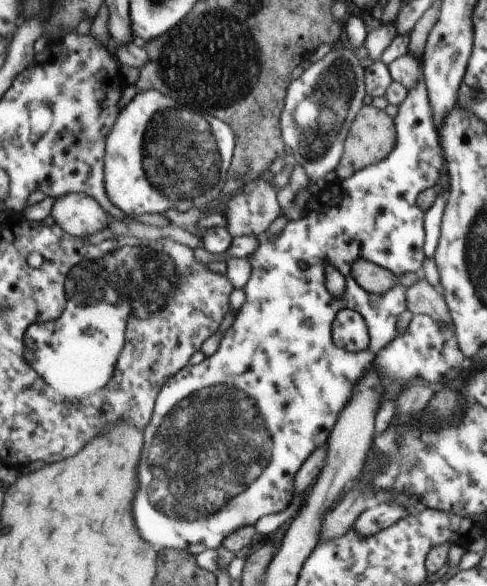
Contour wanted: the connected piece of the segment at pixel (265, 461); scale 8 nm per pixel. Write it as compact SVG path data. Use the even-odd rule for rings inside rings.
M421 71L421 76L419 76L416 86L413 86L408 91L405 99L398 105L398 113L394 118L396 142L391 153L384 160L364 167L344 180L336 179L330 182L322 192L311 196L306 205L308 215L296 221L288 221L279 238L273 243L268 242L264 236L261 237L260 245L248 258L252 265L252 273L244 286L246 293L245 303L238 311L233 325L222 337L219 348L201 363L196 365L187 364L181 371L169 378L168 382L161 388L159 395L156 397L153 413L161 413L163 419L157 425L157 433L153 433L151 441L149 441L149 459L151 459L149 469L153 473L153 481L151 481L151 487L149 487L151 491L143 491L143 481L141 481L141 489L139 489L139 493L137 493L135 501L133 501L133 515L135 515L137 529L139 529L141 537L155 547L155 551L159 551L159 549L176 549L188 551L191 555L197 556L206 549L217 550L230 533L245 526L254 526L257 520L263 516L278 514L287 509L296 489L295 473L301 469L301 466L313 451L327 441L327 437L330 436L329 433L331 433L331 429L333 429L333 425L337 421L339 412L349 401L349 395L352 398L353 386L356 386L357 380L364 374L363 371L365 369L368 370L368 367L371 366L378 351L387 347L398 336L396 321L399 315L407 310L407 288L399 283L384 294L369 293L351 275L352 265L356 260L367 260L388 269L396 276L422 269L422 263L426 258L423 248L426 235L424 230L424 211L417 205L417 198L424 189L439 185L440 176L444 171L445 165L444 153L439 143L438 129L434 124L432 115L432 105L428 96L426 81ZM326 264L335 267L345 276L346 290L342 298L334 298L326 286ZM345 308L360 313L366 321L370 344L363 351L353 353L337 347L333 343L332 323L335 321L337 313Z

